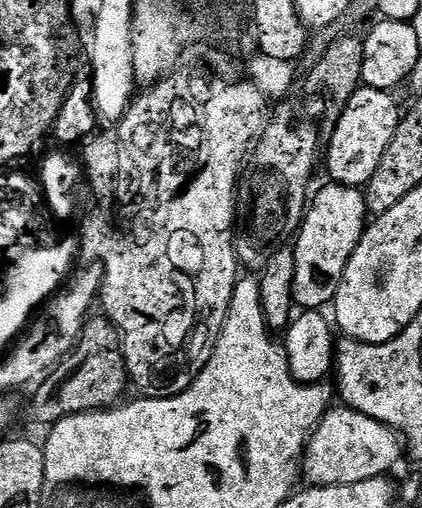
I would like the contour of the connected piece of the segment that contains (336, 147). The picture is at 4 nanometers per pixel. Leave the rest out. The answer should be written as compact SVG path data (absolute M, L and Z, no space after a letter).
M361 87L358 92L354 94L354 96L350 99L350 103L346 103L346 111L342 111L342 119L338 119L338 123L334 126L331 126L330 133L332 133L332 138L327 138L326 141L326 149L328 145L328 173L333 182L337 185L351 185L353 187L364 187L367 185L368 181L374 175L378 168L378 163L382 160L382 155L386 155L386 147L390 146L390 141L394 138L396 128L399 127L400 119L402 116L402 109L399 109L396 106L396 101L391 92L386 89L369 89L367 87Z

